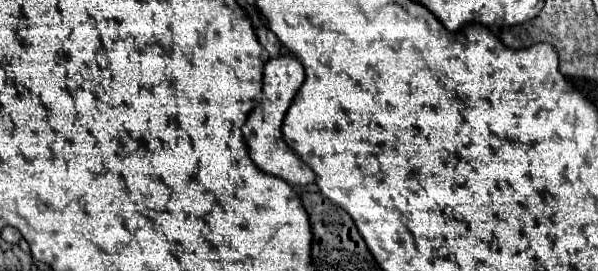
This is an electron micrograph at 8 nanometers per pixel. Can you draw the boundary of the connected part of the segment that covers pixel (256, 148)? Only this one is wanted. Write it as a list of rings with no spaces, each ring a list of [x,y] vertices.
[[[281,55],[275,59],[269,59],[265,65],[265,73],[263,73],[263,97],[261,103],[249,113],[245,125],[243,125],[243,139],[249,147],[249,157],[251,161],[269,175],[275,175],[283,181],[287,181],[289,185],[307,185],[315,181],[313,171],[295,155],[293,149],[289,149],[283,143],[281,137],[281,123],[283,117],[289,109],[289,105],[293,103],[293,97],[297,95],[299,87],[305,81],[305,69],[303,65],[293,57],[293,55]]]

